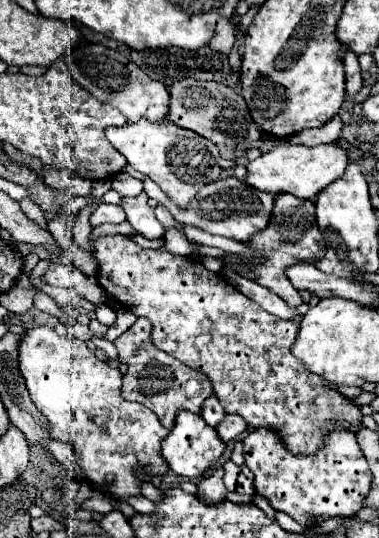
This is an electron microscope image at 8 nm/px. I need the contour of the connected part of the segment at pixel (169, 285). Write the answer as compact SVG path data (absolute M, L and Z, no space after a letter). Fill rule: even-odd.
M113 234L97 238L95 258L99 286L109 298L119 300L119 304L123 304L133 314L151 320L153 344L159 350L171 354L189 368L203 372L211 380L225 412L237 412L251 428L277 428L293 454L313 454L323 446L323 438L329 430L349 428L351 424L361 422L363 414L351 400L341 396L335 388L327 386L317 374L311 374L303 362L291 354L291 344L299 332L299 318L281 320L265 312L257 302L249 300L235 286L227 284L221 274L209 272L201 262L187 256L175 256L165 248L141 248L129 236Z

